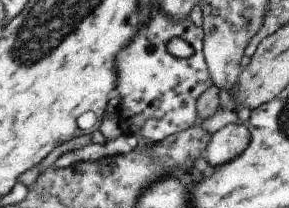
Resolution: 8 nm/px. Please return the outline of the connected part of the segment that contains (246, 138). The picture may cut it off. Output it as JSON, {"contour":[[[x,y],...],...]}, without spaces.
{"contour":[[[228,124],[213,134],[207,158],[216,167],[222,167],[240,157],[252,141],[252,131],[247,124]]]}

